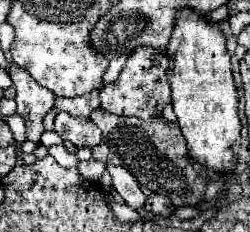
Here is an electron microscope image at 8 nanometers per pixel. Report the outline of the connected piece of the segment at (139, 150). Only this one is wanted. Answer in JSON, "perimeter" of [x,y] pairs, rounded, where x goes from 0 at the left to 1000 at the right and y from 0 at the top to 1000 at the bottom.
{"perimeter":[[[380,470],[356,513],[404,556],[412,599],[380,625],[372,685],[452,703],[516,728],[548,780],[612,832],[660,841],[700,892],[780,892],[804,875],[828,806],[828,720],[788,711],[740,651],[740,591],[708,530],[676,530],[652,504],[604,522],[556,522],[548,504],[468,504]]]}

